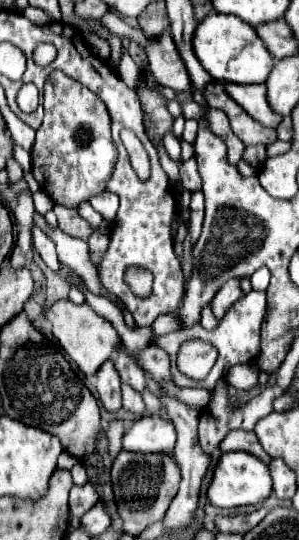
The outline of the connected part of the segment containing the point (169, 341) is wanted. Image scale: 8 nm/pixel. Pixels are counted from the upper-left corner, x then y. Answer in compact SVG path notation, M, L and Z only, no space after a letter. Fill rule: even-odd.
M250 291L248 295L244 295L242 299L238 299L238 303L234 303L234 307L230 307L230 311L224 315L224 319L220 321L218 329L214 331L206 331L202 329L200 325L198 327L192 327L192 329L186 329L186 331L172 331L168 335L162 335L158 337L158 345L162 349L168 351L170 355L170 361L174 363L172 365L172 375L174 375L174 383L178 387L202 387L202 389L214 389L214 385L226 377L226 373L230 371L230 367L238 365L238 363L254 363L260 355L260 325L262 325L262 317L265 317L267 312L267 298L266 293L257 291ZM188 339L202 339L210 345L216 347L218 351L218 359L216 359L216 365L212 367L212 371L208 373L206 379L202 381L196 381L196 379L190 379L188 375L180 375L178 373L178 367L176 367L176 355L178 355L178 349L182 347L182 343L186 343Z

